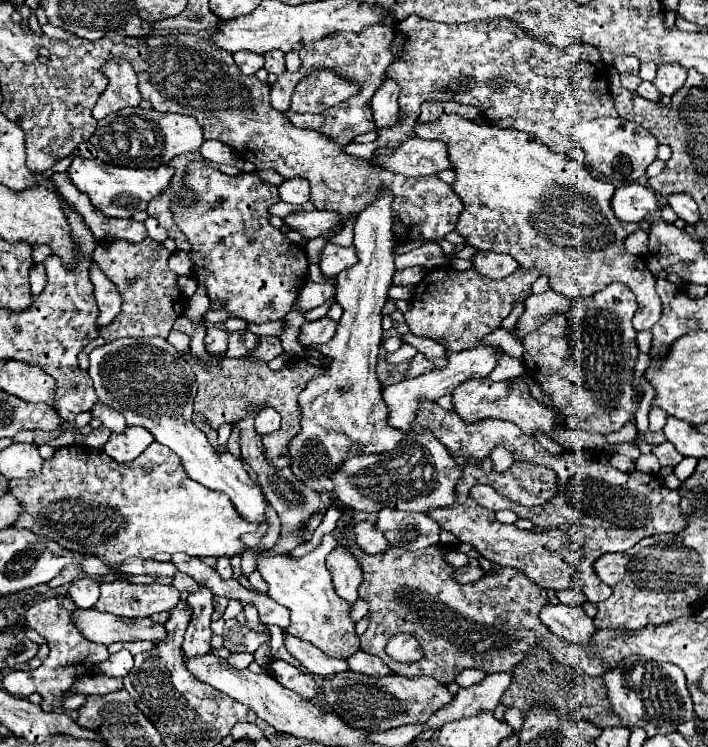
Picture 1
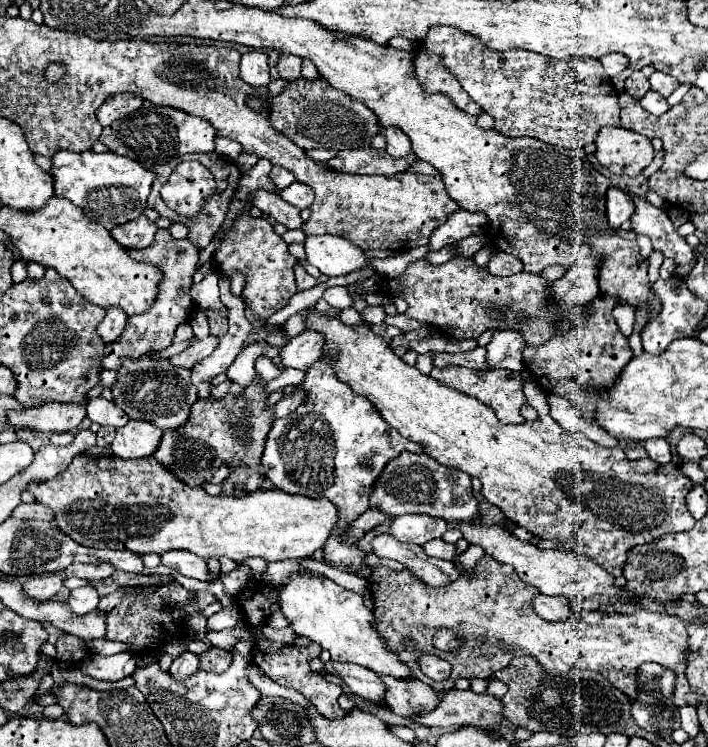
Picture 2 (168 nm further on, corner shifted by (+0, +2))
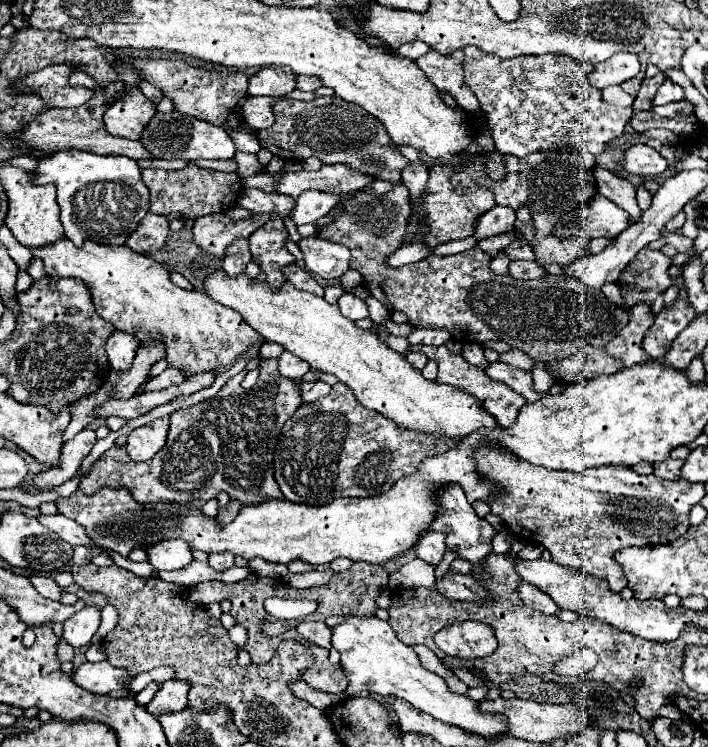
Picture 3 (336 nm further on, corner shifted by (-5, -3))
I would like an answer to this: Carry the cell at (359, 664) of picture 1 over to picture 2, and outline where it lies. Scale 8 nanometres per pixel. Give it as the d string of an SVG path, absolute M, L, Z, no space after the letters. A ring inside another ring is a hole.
M377 675L385 683L385 703L395 715L405 719L421 713L431 711L437 705L439 693L433 691L429 685L421 683L419 679L395 679L391 675Z

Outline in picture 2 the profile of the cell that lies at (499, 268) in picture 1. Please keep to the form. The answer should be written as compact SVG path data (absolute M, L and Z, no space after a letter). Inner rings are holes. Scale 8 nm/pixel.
M503 251L495 253L495 255L489 259L489 263L485 265L485 269L487 269L491 275L497 275L497 277L509 277L509 275L513 275L513 273L519 273L521 267L523 267L523 263L521 263L517 257L509 255L509 253L503 253Z

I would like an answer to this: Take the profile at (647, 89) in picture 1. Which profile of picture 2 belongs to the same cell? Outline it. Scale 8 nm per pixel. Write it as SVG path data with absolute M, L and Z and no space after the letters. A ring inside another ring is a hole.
M649 91L641 101L639 101L641 105L643 105L643 109L647 109L649 113L653 113L653 115L663 115L663 113L667 113L669 111L669 105L667 105L667 99L661 95L661 93L657 93L657 91Z

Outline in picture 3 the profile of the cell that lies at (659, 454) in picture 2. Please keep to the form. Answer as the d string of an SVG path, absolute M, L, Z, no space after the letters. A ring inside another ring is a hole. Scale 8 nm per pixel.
M664 460L654 464L654 476L662 478L662 480L678 480L680 478L680 468L682 468L684 460Z

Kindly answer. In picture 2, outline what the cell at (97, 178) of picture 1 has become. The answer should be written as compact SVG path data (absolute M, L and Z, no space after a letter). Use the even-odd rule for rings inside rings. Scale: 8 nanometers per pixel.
M59 151L53 157L51 175L55 177L55 195L67 197L73 205L81 207L89 215L89 219L101 223L105 229L113 229L121 223L139 217L139 213L145 209L151 183L157 177L151 169L145 169L137 161L111 155L109 151L107 153Z

